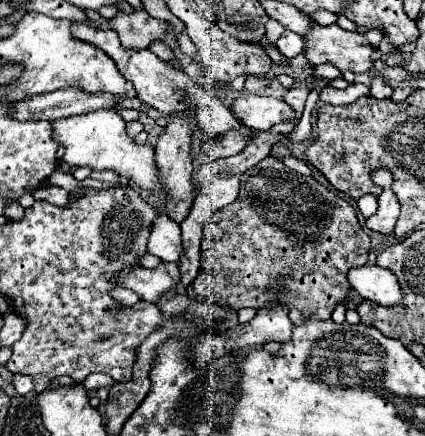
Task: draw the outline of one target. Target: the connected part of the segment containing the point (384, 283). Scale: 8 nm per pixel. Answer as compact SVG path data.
M365 264L349 272L349 282L365 300L381 306L395 306L405 298L395 272L389 268Z

